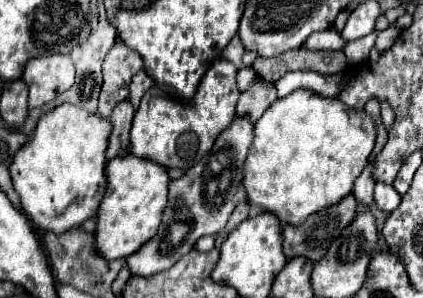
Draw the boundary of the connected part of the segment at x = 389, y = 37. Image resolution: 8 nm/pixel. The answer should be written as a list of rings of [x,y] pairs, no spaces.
[[[390,26],[388,29],[378,34],[375,41],[375,47],[380,53],[390,49],[399,34],[400,31],[394,26]]]

